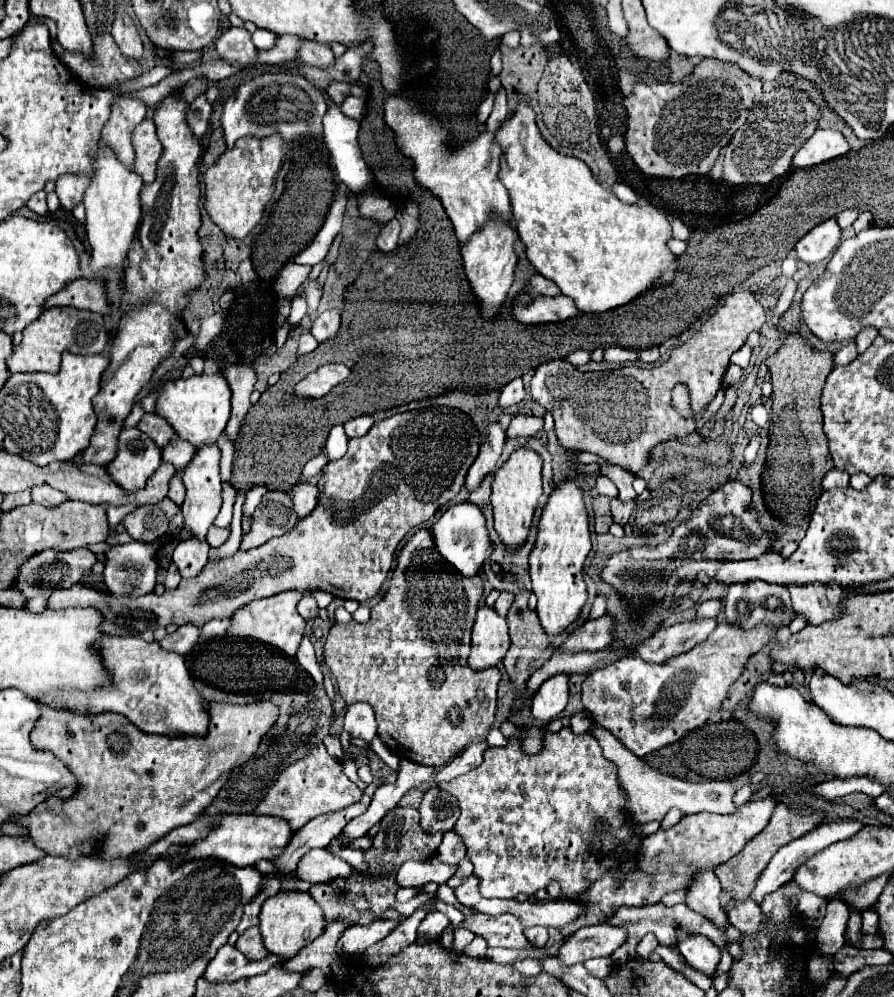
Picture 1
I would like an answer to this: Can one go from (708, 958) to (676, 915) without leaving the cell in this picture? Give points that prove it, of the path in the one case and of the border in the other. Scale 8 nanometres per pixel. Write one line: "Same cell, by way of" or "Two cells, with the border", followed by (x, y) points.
Two cells, with the border (677, 946), (676, 930), (677, 927), (680, 927), (689, 933), (708, 937), (713, 943), (717, 944), (717, 947), (720, 947), (720, 950)

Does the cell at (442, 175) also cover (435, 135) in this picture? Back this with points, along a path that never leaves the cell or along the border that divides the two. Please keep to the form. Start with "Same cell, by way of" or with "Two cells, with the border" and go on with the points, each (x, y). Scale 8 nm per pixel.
Same cell, by way of (439, 156)

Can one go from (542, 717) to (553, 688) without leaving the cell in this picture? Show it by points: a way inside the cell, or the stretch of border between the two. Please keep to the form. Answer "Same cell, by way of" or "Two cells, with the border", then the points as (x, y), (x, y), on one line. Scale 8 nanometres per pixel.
Same cell, by way of (548, 701)

